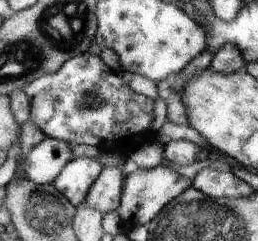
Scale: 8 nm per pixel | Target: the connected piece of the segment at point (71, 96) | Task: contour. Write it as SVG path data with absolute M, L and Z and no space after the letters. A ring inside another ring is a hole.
M87 51L70 58L55 74L47 74L37 78L22 88L31 103L30 120L39 128L43 137L63 140L70 144L89 144L100 150L109 150L115 154L130 155L153 138L153 122L155 100L137 92L131 92L129 86L121 82L121 78L103 64L101 56Z

